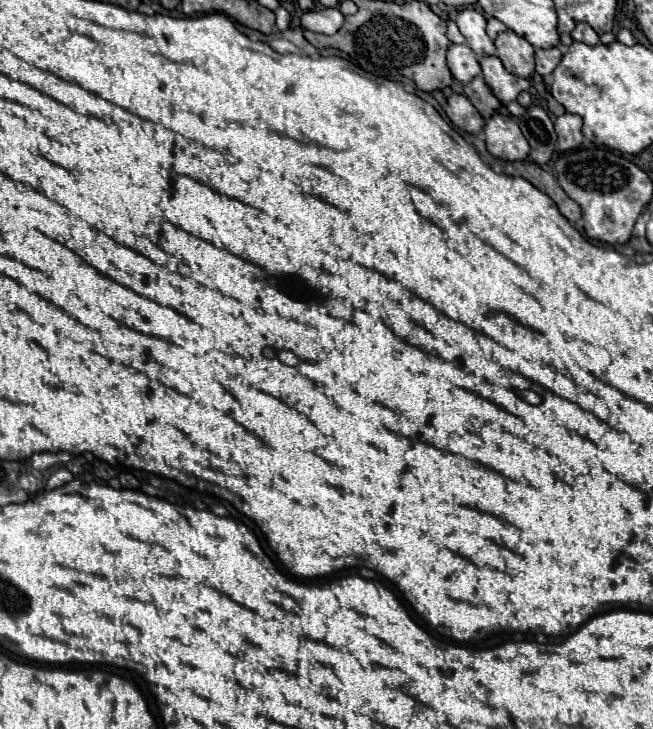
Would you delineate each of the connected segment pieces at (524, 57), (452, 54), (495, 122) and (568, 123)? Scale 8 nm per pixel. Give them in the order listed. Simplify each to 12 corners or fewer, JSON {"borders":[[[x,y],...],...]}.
{"borders":[[[512,30],[496,36],[504,68],[530,80],[534,48]],[[466,44],[448,48],[448,68],[462,84],[482,74]],[[494,112],[484,126],[486,150],[502,160],[530,154],[510,114]],[[576,114],[554,118],[558,148],[574,150],[582,144],[582,120]]]}

